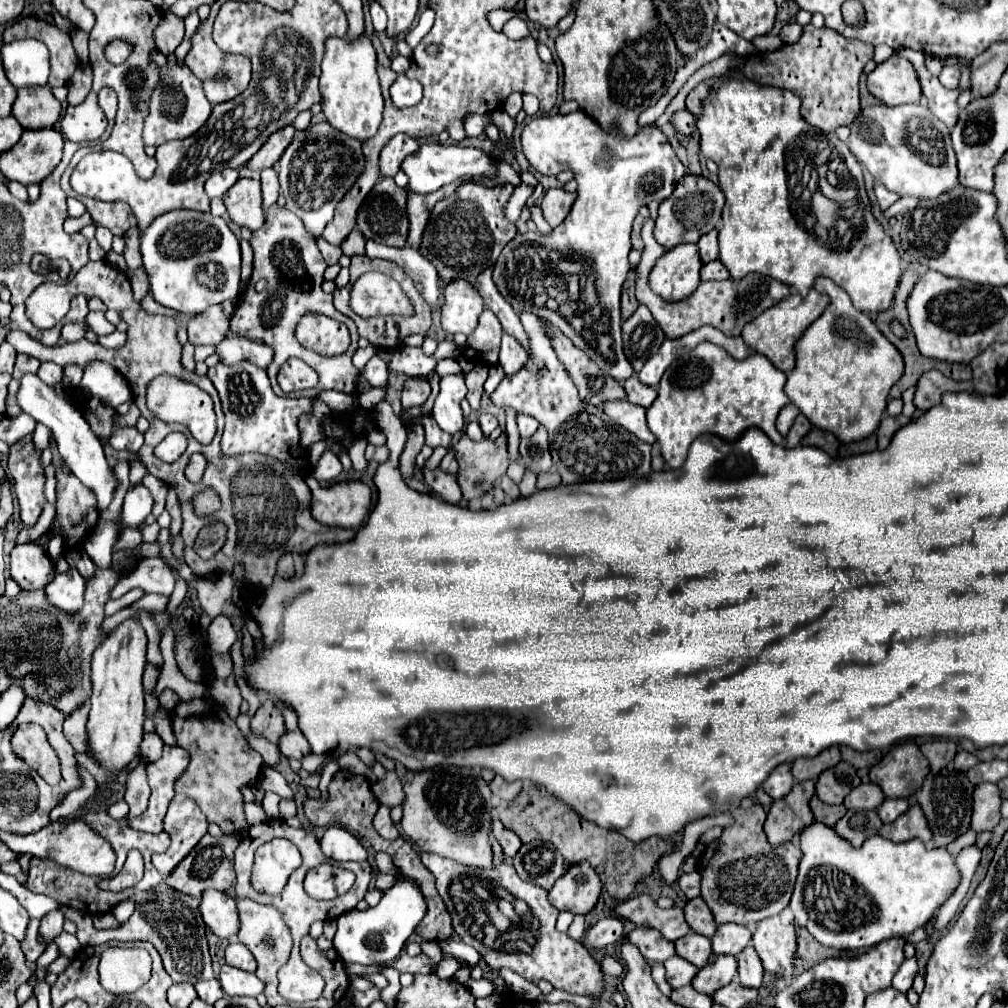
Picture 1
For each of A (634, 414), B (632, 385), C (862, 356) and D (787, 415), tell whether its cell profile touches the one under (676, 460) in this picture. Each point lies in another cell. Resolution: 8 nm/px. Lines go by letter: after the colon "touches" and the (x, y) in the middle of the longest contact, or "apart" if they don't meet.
A: touches (649, 428)
B: touches (655, 398)
C: touches (784, 387)
D: touches (776, 419)

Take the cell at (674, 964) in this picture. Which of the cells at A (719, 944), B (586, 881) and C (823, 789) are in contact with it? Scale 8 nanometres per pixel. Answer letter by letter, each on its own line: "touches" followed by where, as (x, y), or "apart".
A: apart
B: apart
C: apart

